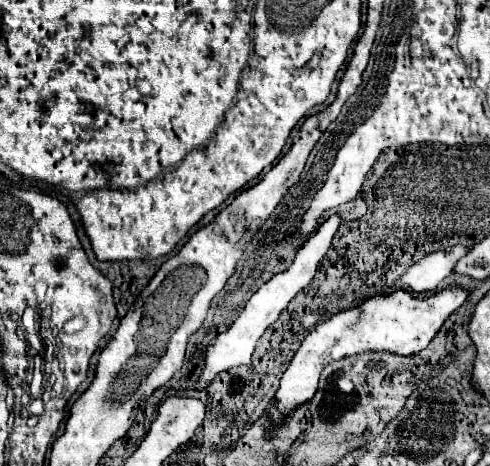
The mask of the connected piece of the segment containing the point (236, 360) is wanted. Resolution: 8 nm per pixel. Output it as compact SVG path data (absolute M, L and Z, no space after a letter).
M333 214L327 222L323 222L319 226L319 230L315 232L315 236L311 236L297 252L295 256L295 262L283 272L283 274L275 274L269 282L265 282L247 302L247 306L241 310L239 318L231 324L229 330L225 330L223 334L219 334L205 350L205 366L203 366L203 372L195 384L195 390L205 390L219 372L225 372L225 370L231 370L235 366L243 366L245 362L251 362L251 354L253 354L253 348L255 348L255 342L261 338L261 334L279 318L279 314L287 308L287 304L295 298L295 294L299 290L303 290L315 276L315 270L317 270L317 264L323 260L323 256L327 254L329 246L331 246L331 240L337 232L341 224L341 218L339 214Z

